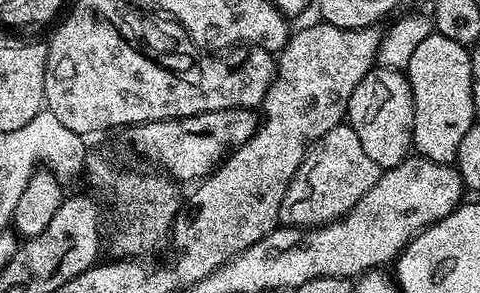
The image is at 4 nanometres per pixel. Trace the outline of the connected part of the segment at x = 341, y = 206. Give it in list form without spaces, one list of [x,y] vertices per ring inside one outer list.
[[[347,124],[330,128],[322,140],[318,140],[308,150],[302,160],[294,180],[290,180],[290,188],[286,188],[286,196],[282,200],[280,222],[286,226],[311,228],[325,226],[335,218],[342,217],[380,178],[382,167],[370,160],[370,155],[362,149],[362,140],[358,140],[358,132]]]

